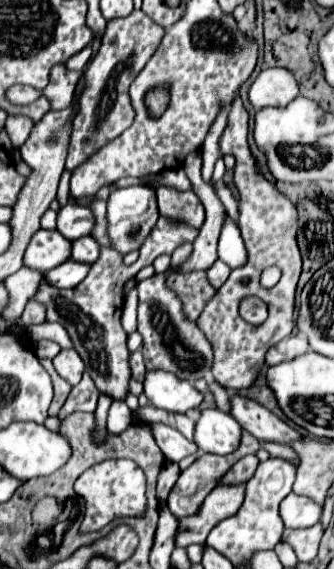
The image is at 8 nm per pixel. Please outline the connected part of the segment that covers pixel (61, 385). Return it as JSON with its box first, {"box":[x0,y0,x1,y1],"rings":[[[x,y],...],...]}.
{"box":[40,360,72,416],"rings":[[[40,360],[40,364],[46,368],[46,372],[48,372],[50,378],[52,378],[52,384],[54,384],[54,400],[52,400],[52,406],[50,406],[50,416],[56,416],[58,410],[62,408],[62,404],[66,402],[72,386],[66,384],[66,382],[56,374],[56,370],[54,370],[54,366],[52,366],[50,360]]]}

